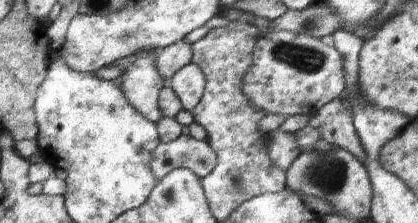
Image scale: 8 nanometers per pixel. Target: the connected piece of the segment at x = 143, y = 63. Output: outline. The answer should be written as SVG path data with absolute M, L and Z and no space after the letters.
M142 50L138 53L141 56L135 62L125 65L125 74L117 80L117 84L126 93L130 104L156 123L164 116L158 98L166 86L166 80L158 71L155 60L159 52Z

